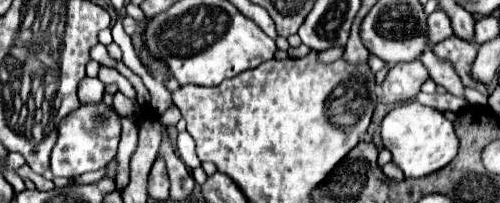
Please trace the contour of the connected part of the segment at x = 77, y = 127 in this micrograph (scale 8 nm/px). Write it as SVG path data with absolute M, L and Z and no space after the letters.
M87 103L69 113L59 125L59 137L51 153L51 171L55 177L75 179L87 171L97 171L107 167L117 155L117 145L121 137L121 119L111 105Z

